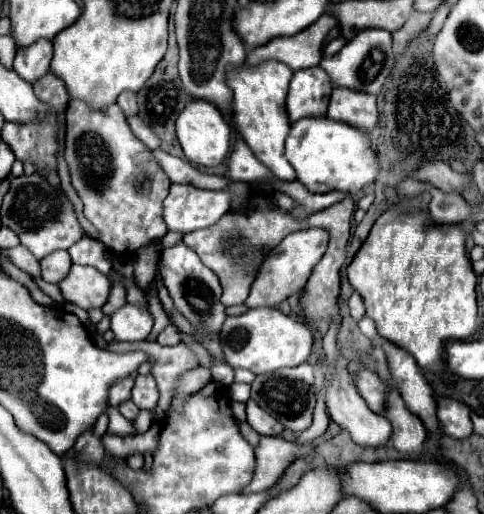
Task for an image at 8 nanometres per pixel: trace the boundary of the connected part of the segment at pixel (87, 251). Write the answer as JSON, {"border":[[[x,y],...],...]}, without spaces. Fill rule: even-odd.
{"border":[[[88,235],[82,237],[82,241],[78,241],[74,247],[68,249],[72,263],[99,263],[99,271],[105,274],[111,270],[110,253],[106,251],[106,247],[96,241],[90,239]],[[108,255],[108,259],[106,259]]]}

